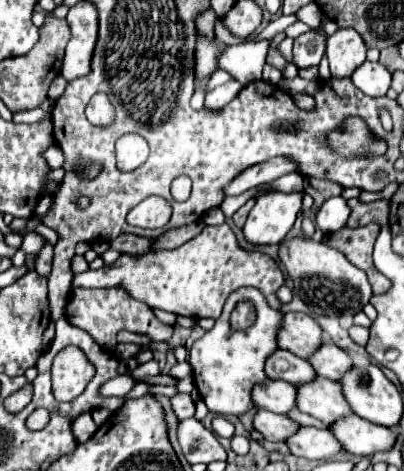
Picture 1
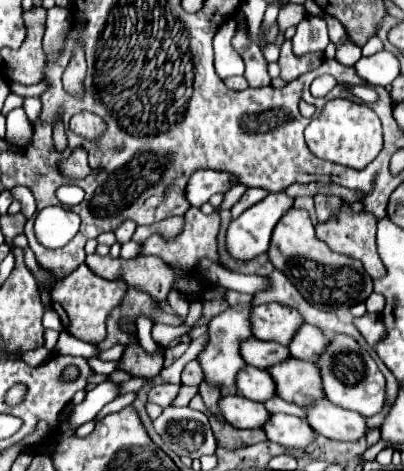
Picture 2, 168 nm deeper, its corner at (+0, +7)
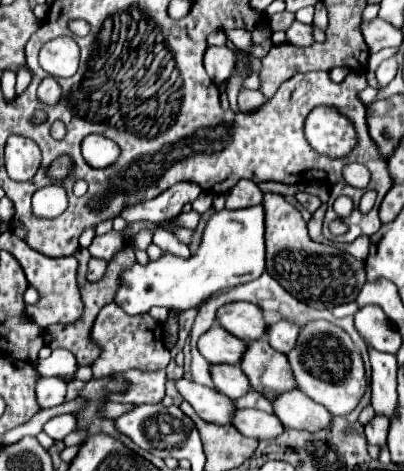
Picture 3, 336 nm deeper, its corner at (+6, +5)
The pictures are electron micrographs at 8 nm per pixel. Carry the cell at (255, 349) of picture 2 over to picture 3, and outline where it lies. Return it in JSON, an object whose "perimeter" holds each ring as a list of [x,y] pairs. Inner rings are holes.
{"perimeter":[[[211,326],[197,342],[197,350],[211,364],[239,364],[245,346],[243,340],[235,338],[221,326]]]}

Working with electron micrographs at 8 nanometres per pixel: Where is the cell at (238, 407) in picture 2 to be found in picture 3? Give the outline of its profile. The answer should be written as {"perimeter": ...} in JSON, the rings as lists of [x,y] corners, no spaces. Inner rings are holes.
{"perimeter":[[[185,378],[175,380],[175,388],[183,396],[183,400],[187,400],[195,408],[199,418],[203,418],[205,422],[229,424],[235,406],[227,396],[223,396],[215,388],[205,388]]]}

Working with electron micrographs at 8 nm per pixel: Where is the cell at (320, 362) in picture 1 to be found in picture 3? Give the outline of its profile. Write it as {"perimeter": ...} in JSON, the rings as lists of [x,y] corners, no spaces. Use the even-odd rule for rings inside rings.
{"perimeter":[[[279,320],[277,324],[271,324],[265,334],[267,334],[269,344],[271,344],[275,350],[287,354],[287,352],[295,346],[299,328],[293,326],[293,324],[289,324],[289,322],[285,322],[285,320]]]}

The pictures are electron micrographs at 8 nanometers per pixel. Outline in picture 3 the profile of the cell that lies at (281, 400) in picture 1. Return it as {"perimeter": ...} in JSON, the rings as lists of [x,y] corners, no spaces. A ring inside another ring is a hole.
{"perimeter":[[[211,364],[209,372],[211,372],[211,380],[215,384],[215,390],[219,390],[225,396],[229,396],[231,400],[241,398],[251,388],[247,376],[241,372],[239,366]]]}

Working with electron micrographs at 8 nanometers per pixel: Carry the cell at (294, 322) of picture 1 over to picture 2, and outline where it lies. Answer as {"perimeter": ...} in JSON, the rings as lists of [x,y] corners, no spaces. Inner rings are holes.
{"perimeter":[[[277,302],[255,306],[251,312],[251,330],[259,340],[273,340],[287,346],[299,326],[303,326],[301,314],[295,308]]]}

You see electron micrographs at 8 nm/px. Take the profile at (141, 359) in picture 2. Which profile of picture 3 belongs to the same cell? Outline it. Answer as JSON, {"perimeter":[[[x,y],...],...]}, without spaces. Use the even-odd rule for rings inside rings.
{"perimeter":[[[107,304],[93,322],[91,328],[93,344],[101,348],[99,358],[93,362],[93,378],[107,378],[121,370],[161,370],[169,364],[171,356],[163,344],[163,324],[153,320],[149,314],[127,316],[117,304]]]}

